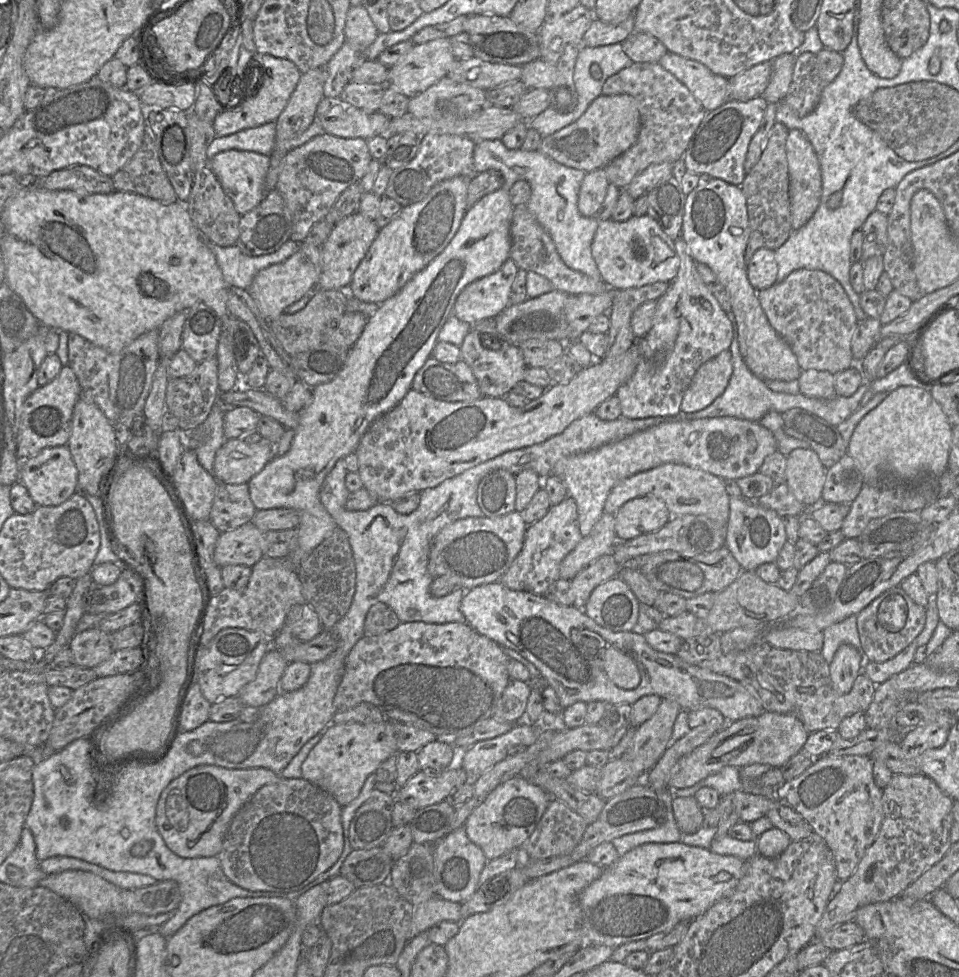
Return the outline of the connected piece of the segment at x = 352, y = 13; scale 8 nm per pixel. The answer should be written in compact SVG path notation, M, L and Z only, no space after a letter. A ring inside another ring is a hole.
M350 6L345 21L345 41L353 47L366 51L377 38L378 30L367 10L362 6Z

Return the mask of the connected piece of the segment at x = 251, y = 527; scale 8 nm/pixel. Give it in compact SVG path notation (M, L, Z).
M253 523L220 534L214 561L220 567L245 565L252 568L264 556L264 532Z

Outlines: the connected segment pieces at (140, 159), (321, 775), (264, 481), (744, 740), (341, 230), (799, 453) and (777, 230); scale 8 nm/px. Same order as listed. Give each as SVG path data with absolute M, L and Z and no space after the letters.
M146 130L136 153L112 177L114 189L155 199L163 204L178 201L163 170L152 130Z
M385 719L368 724L329 724L302 763L302 778L331 794L341 807L348 805L359 795L367 777L384 760L397 755L395 725L398 723Z
M499 189L483 196L467 210L457 233L444 251L416 273L397 294L381 303L367 319L361 336L349 351L334 379L312 389L311 402L298 411L299 423L289 450L282 456L272 458L247 483L256 510L289 508L299 514L296 548L287 557L294 567L299 568L312 550L337 527L319 497L327 474L339 459L356 449L368 427L378 417L394 408L410 390L414 375L431 356L439 331L452 314L459 293L473 281L499 270L510 258L513 209L510 193Z
M764 711L756 717L728 722L707 742L679 760L672 768L668 788L692 787L727 766L741 769L753 764L764 764L770 767L769 771L780 768L802 750L809 735L803 723L793 714Z
M358 211L339 221L321 246L322 269L318 279L318 289L346 290L347 292L353 274L378 233L379 227L376 222Z
M794 449L786 458L785 484L807 508L820 503L827 469L812 449Z
M776 122L770 131L764 151L757 164L746 174L741 184L746 197L750 236L745 252L746 266L760 248L777 250L792 232L790 177L786 152L789 129Z

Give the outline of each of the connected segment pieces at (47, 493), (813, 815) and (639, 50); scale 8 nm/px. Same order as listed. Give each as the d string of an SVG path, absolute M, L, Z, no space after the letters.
M66 445L49 447L21 462L19 481L36 506L58 506L77 492L78 470Z
M821 756L797 778L783 782L776 791L781 802L789 805L813 828L833 853L836 877L848 880L867 849L874 843L882 820L883 789L873 779L869 756Z
M634 33L617 43L622 43L624 52L636 63L658 62L668 52L659 39L648 33Z

